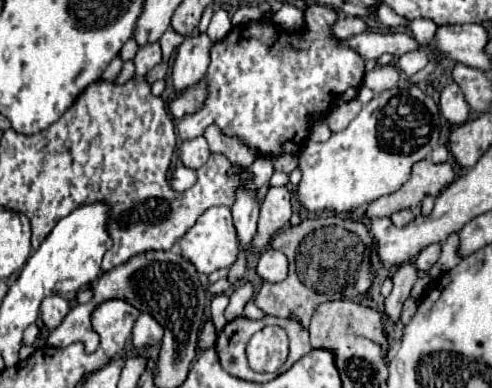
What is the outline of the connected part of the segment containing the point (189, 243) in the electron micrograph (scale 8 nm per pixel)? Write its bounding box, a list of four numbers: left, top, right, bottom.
[180,206,240,274]

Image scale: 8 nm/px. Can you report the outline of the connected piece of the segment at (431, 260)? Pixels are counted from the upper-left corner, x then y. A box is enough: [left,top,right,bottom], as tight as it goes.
[416,244,440,270]

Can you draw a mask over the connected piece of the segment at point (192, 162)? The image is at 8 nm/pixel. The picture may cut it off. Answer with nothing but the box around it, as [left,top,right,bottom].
[180,136,210,170]

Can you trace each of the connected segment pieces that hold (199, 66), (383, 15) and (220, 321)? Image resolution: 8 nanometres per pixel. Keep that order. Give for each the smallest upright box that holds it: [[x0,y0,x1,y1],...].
[[172,32,212,92],[376,4,408,30],[212,294,228,332]]

